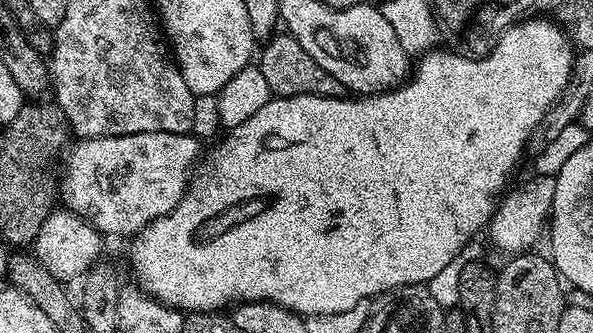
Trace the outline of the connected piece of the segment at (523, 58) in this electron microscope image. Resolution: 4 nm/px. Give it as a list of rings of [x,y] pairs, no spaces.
[[[530,16],[525,20],[514,23],[501,34],[494,44],[493,50],[485,54],[483,58],[471,58],[461,52],[455,54],[441,54],[441,49],[435,48],[419,57],[416,65],[413,67],[412,73],[407,81],[401,86],[395,86],[394,89],[376,94],[368,94],[365,96],[343,96],[341,98],[329,98],[328,96],[320,96],[319,94],[301,94],[300,96],[288,96],[287,98],[271,97],[268,104],[264,104],[264,108],[260,108],[260,112],[256,112],[248,120],[244,120],[244,124],[239,126],[229,127],[225,131],[226,139],[219,144],[214,150],[214,167],[207,174],[201,172],[193,175],[192,181],[187,189],[185,196],[180,200],[180,204],[170,214],[165,214],[162,218],[156,219],[140,231],[139,234],[133,235],[130,246],[130,266],[134,269],[133,281],[141,286],[146,293],[157,298],[159,302],[163,302],[166,306],[173,306],[175,310],[183,312],[222,312],[227,308],[233,307],[239,302],[274,302],[277,306],[288,308],[292,312],[309,316],[311,314],[335,314],[336,312],[348,312],[348,308],[352,308],[356,304],[367,300],[373,300],[380,294],[386,293],[387,290],[395,290],[398,286],[420,286],[430,284],[433,278],[438,278],[454,261],[459,261],[458,253],[477,236],[478,233],[485,231],[490,225],[490,219],[497,210],[499,201],[503,197],[504,191],[507,189],[506,177],[514,170],[514,165],[522,158],[522,149],[525,151],[530,145],[530,137],[542,122],[542,117],[547,114],[551,106],[562,97],[564,88],[570,82],[570,73],[574,67],[576,57],[575,47],[570,41],[570,35],[558,25],[557,22],[546,16]]]

